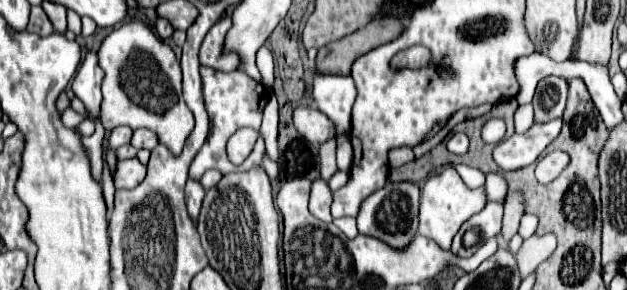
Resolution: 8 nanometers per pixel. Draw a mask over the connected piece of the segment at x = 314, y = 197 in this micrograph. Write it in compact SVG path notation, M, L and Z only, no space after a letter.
M317 178L313 182L313 188L311 188L311 200L309 200L309 210L315 218L323 220L323 222L331 222L331 190L327 186L325 180Z

